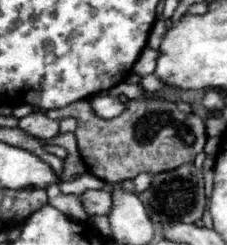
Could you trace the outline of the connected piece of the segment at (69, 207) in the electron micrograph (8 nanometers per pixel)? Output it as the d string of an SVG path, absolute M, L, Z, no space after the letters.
M50 186L46 192L48 192L48 202L60 212L64 212L68 218L76 222L88 222L90 214L86 214L86 208L82 206L82 198L78 194L62 194L58 186Z

